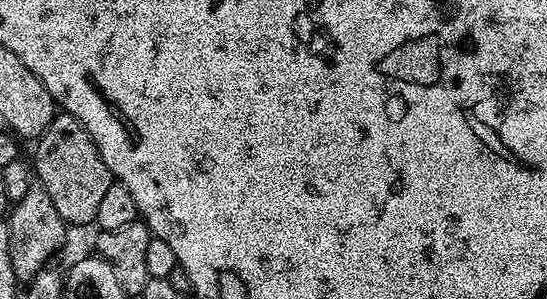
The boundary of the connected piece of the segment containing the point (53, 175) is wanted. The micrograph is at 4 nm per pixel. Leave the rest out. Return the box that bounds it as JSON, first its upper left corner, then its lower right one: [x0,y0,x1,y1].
[34,113,113,227]

